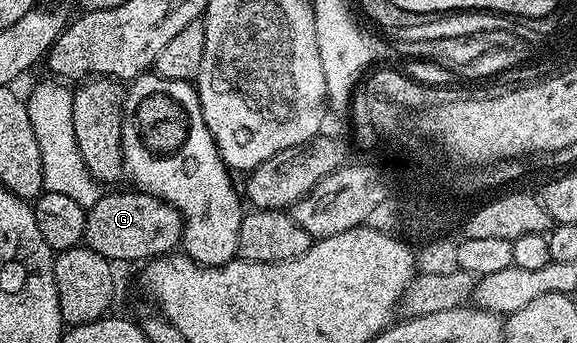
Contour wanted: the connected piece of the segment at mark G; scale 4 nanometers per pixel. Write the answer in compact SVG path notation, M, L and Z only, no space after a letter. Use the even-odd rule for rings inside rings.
M106 192L86 210L84 244L113 263L142 262L158 255L170 254L184 236L184 219L173 206L145 192L134 192Z

